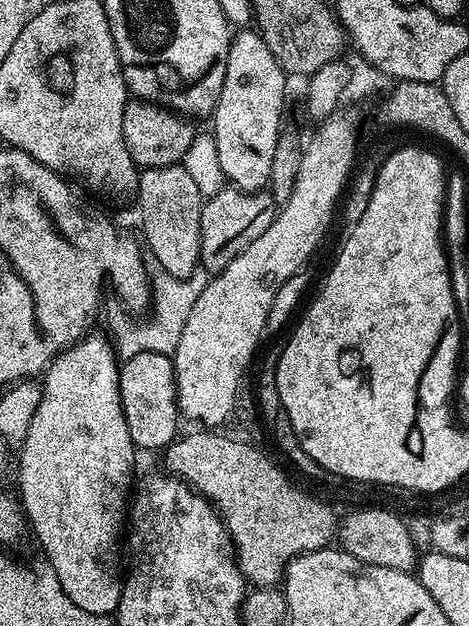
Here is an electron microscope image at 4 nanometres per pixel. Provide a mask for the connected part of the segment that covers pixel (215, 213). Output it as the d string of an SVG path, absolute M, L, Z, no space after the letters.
M229 184L205 199L200 212L201 269L210 276L219 274L233 258L244 252L244 248L248 248L248 244L252 244L252 240L256 240L256 236L260 236L260 232L264 232L264 228L273 224L275 213L276 203L269 193L238 190Z

